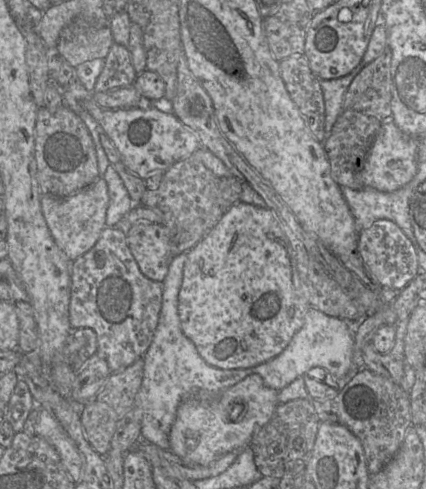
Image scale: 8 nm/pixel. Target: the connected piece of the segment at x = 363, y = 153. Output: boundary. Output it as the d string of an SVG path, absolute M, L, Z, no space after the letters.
M344 110L338 116L323 146L330 164L331 177L340 187L364 188L360 180L360 171L381 124L382 121L378 118L354 110Z

